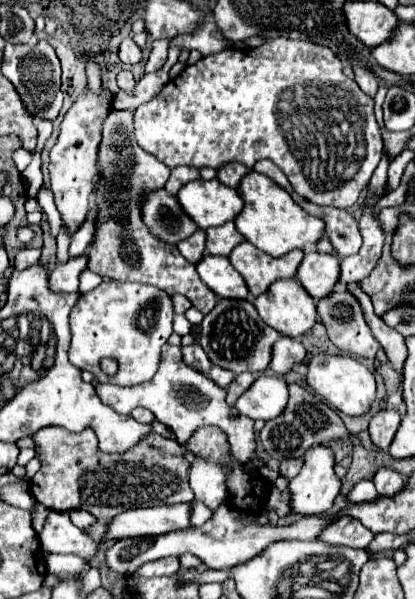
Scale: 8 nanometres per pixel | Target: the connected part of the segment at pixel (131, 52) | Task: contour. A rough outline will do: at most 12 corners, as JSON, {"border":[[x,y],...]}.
{"border":[[133,39],[119,45],[119,59],[125,65],[141,61],[141,49]]}

